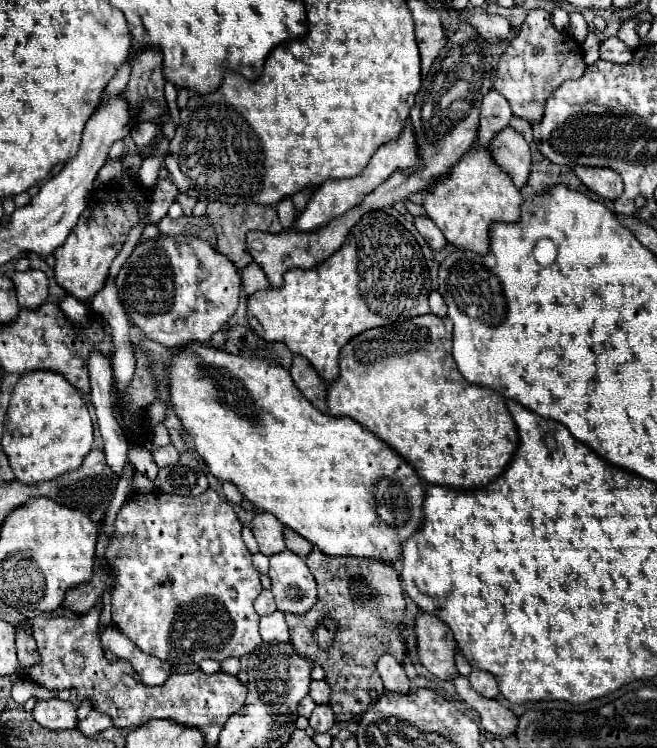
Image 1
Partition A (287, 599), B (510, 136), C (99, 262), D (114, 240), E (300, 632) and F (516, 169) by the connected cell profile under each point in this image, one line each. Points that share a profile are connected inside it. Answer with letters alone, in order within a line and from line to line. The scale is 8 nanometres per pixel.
A
B F
C D
E

